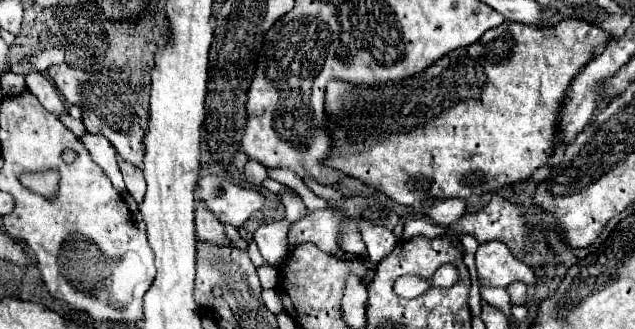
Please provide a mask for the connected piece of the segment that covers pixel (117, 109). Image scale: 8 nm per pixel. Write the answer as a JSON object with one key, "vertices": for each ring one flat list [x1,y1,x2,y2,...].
{"vertices":[[57,64,57,66,49,66,49,76,55,84,55,88,59,90,59,94,69,102,75,104,83,110,83,124,85,130,89,134,101,134,105,136,117,150,117,154,121,158,125,158,127,162,133,162,135,166,141,166,141,158,143,158,143,130,137,124,137,114,133,110,133,106,129,104,127,96,119,90,119,86,107,76,107,74,99,74,99,72,85,72,85,70,77,70,69,64]]}

